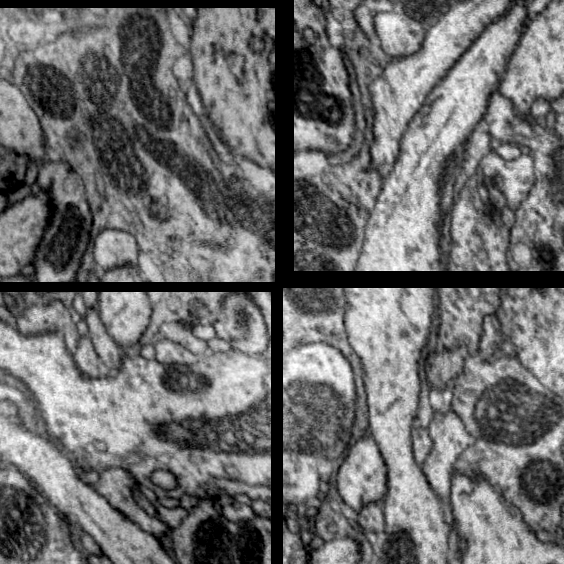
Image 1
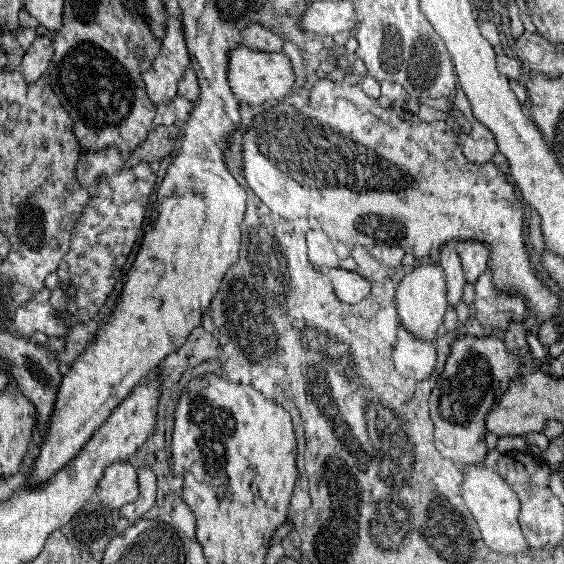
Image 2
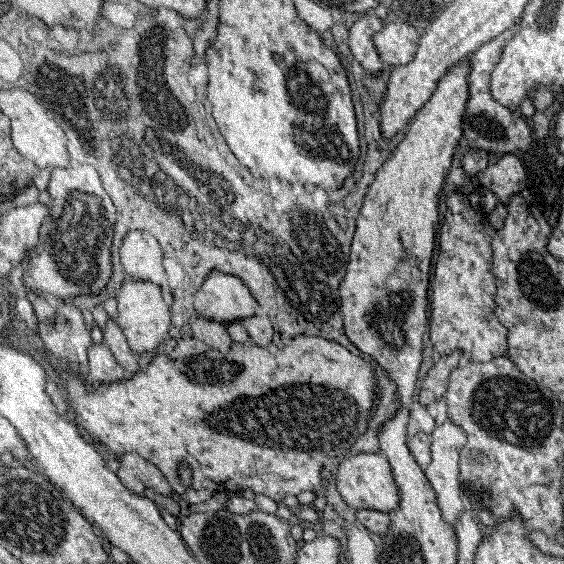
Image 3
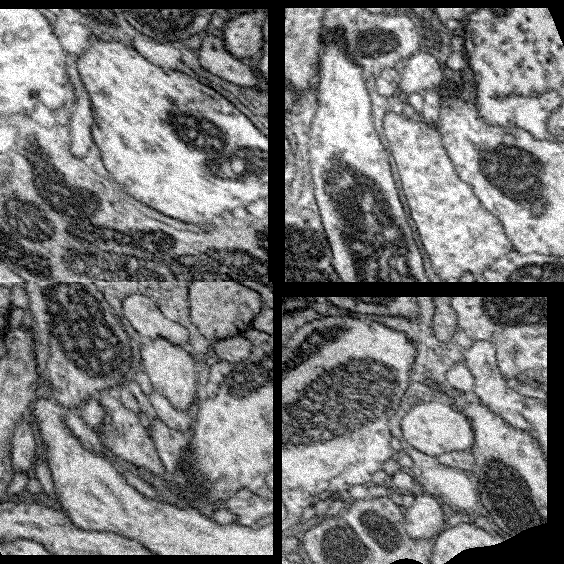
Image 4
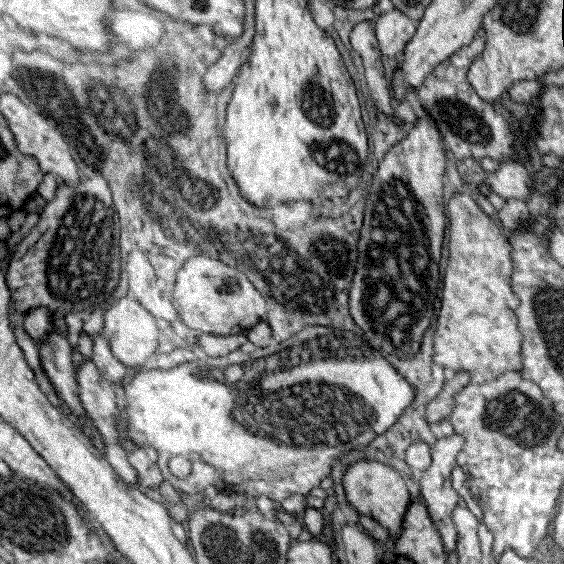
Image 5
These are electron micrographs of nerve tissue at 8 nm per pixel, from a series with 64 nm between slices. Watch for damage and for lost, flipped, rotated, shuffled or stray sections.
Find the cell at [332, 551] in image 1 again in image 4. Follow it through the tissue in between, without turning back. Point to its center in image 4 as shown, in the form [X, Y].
[425, 519]

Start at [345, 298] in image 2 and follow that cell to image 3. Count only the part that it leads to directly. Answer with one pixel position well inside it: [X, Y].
[223, 298]

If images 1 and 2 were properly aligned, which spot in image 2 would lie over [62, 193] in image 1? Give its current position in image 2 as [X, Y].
[461, 436]

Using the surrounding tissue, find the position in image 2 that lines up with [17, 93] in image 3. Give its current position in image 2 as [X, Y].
[499, 542]

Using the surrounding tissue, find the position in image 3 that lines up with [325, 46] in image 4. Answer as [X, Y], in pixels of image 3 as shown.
[438, 95]

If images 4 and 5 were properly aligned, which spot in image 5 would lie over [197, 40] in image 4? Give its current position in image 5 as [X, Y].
[355, 12]

